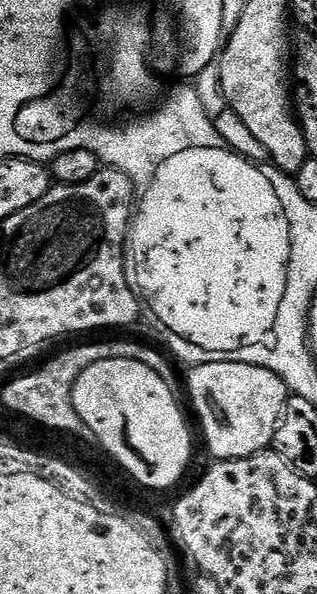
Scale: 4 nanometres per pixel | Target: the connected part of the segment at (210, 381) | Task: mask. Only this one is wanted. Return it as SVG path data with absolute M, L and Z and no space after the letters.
M231 361L196 365L189 373L190 401L202 420L202 433L214 459L235 461L271 448L288 400L281 377L259 365Z

